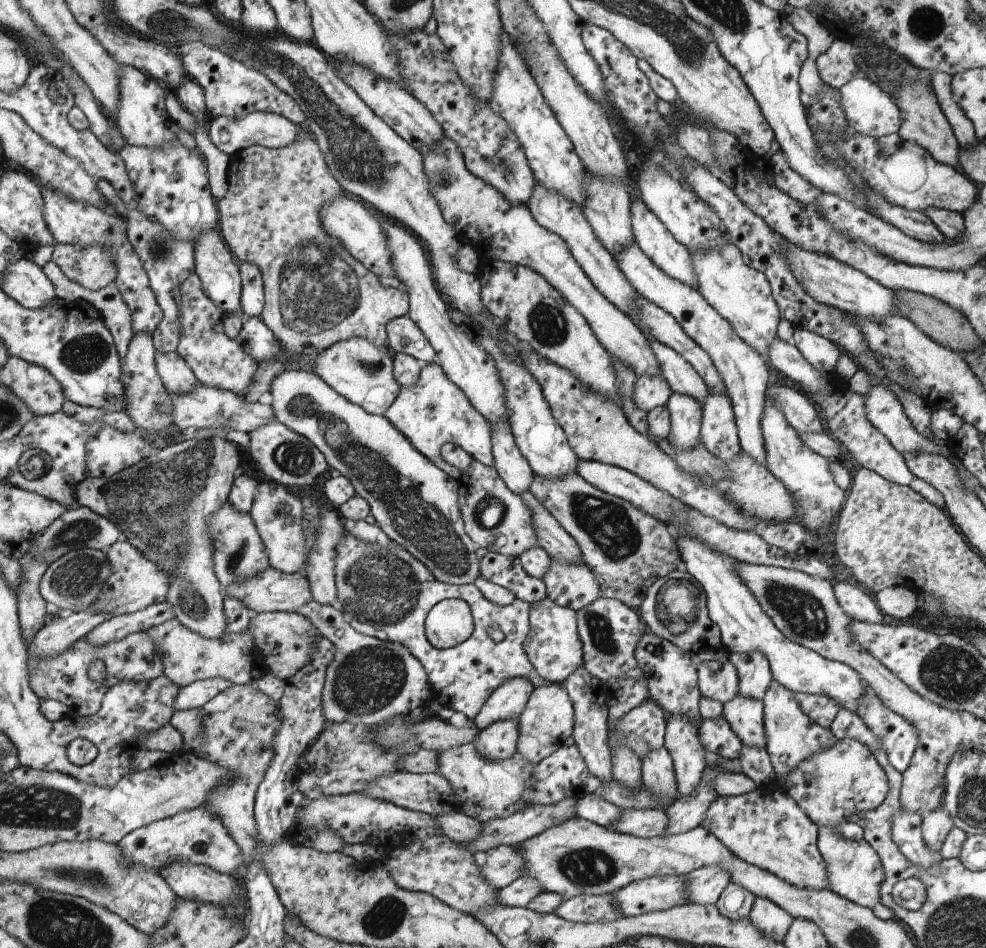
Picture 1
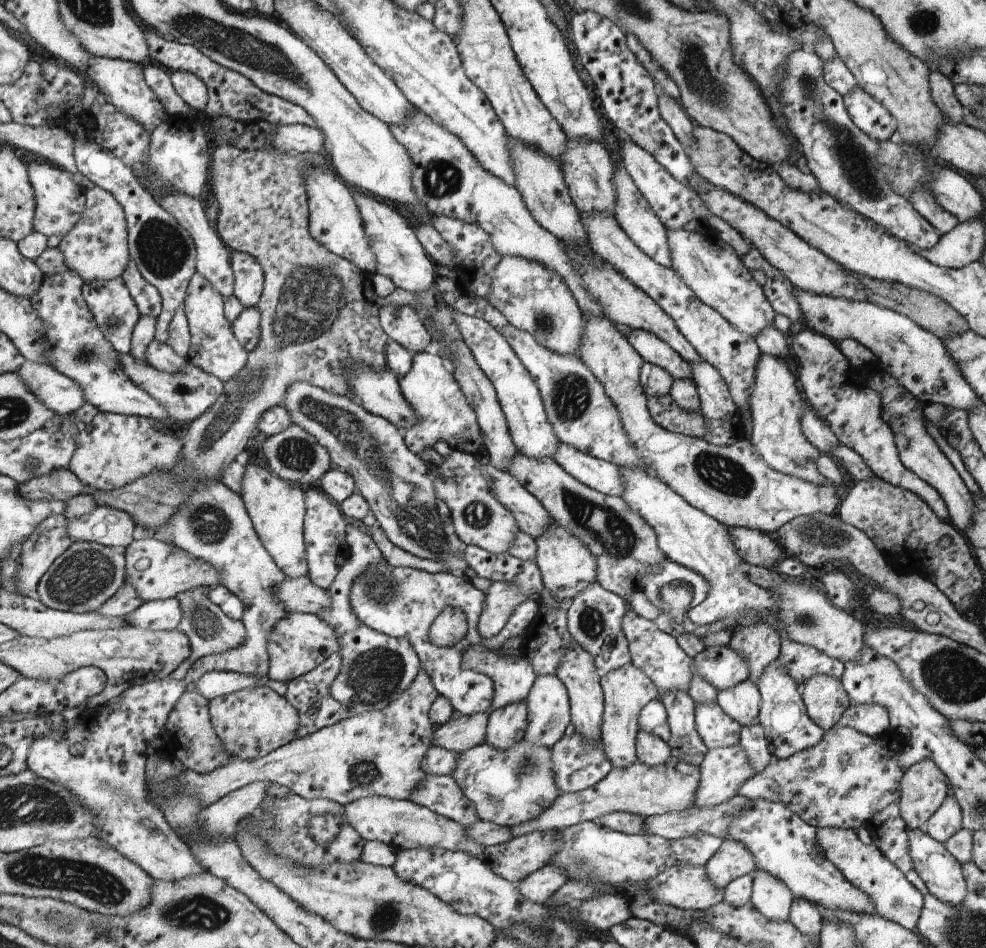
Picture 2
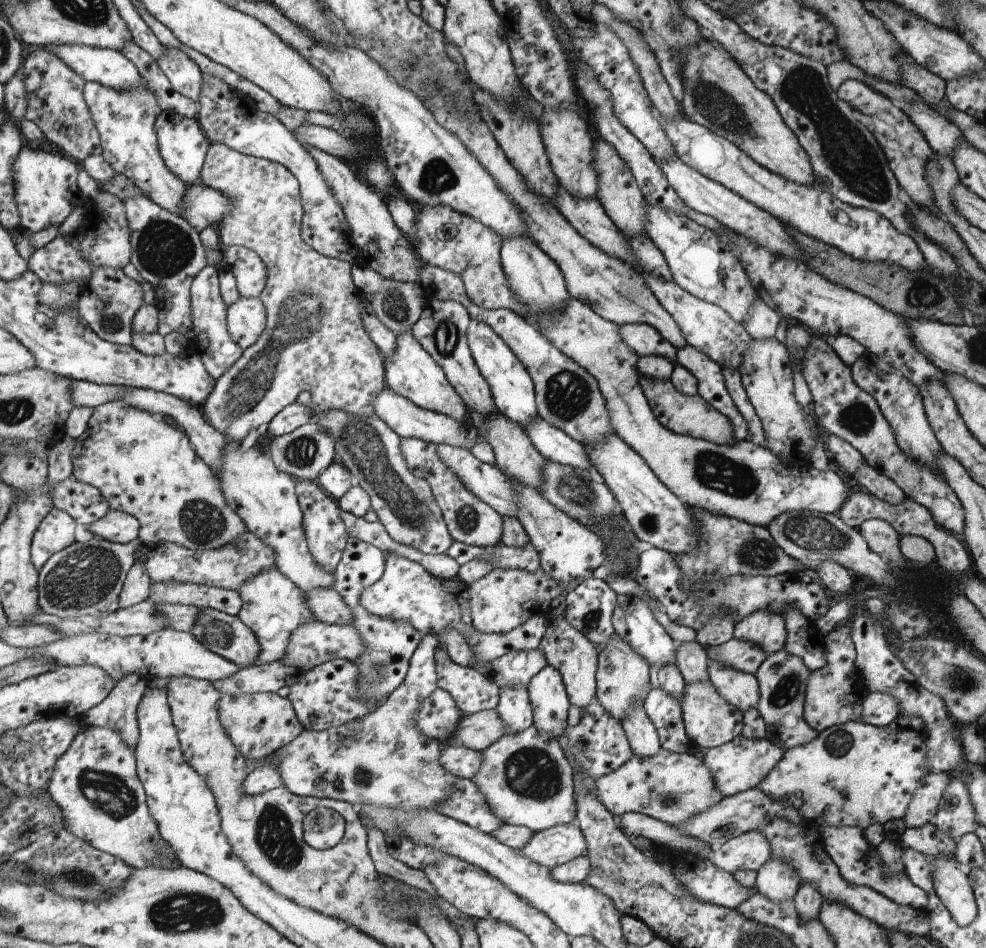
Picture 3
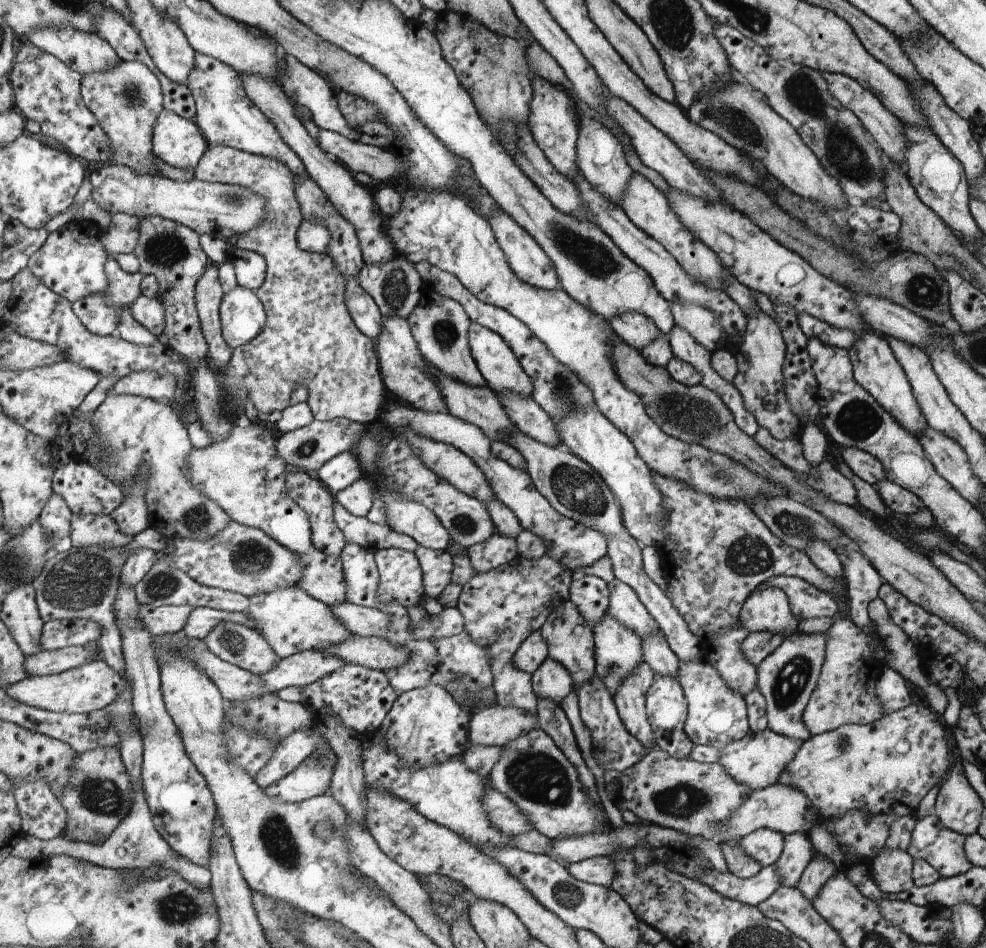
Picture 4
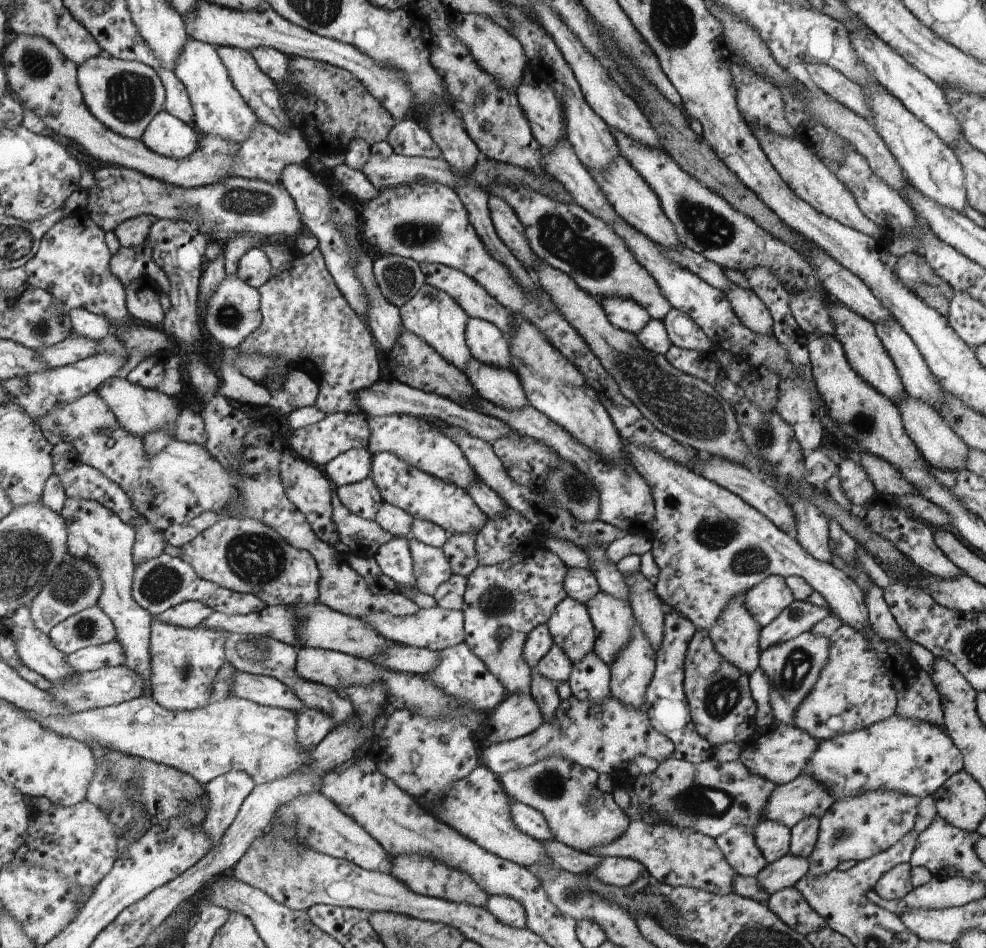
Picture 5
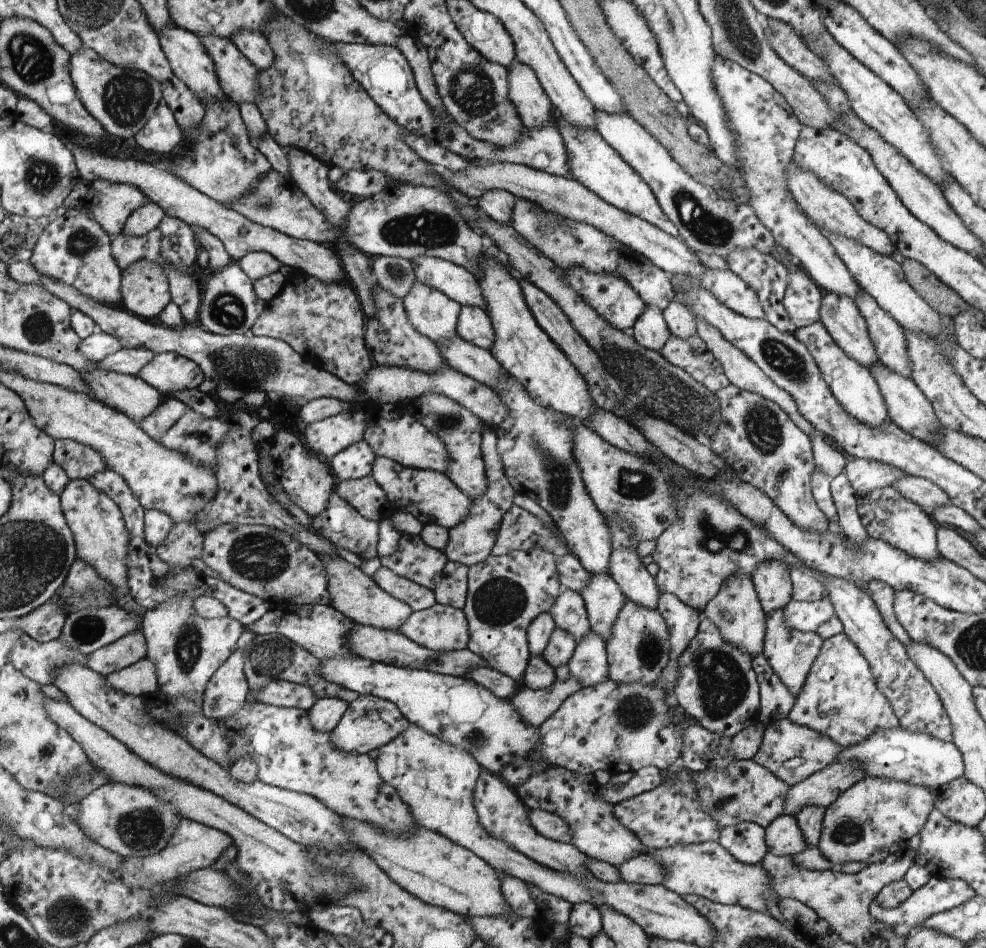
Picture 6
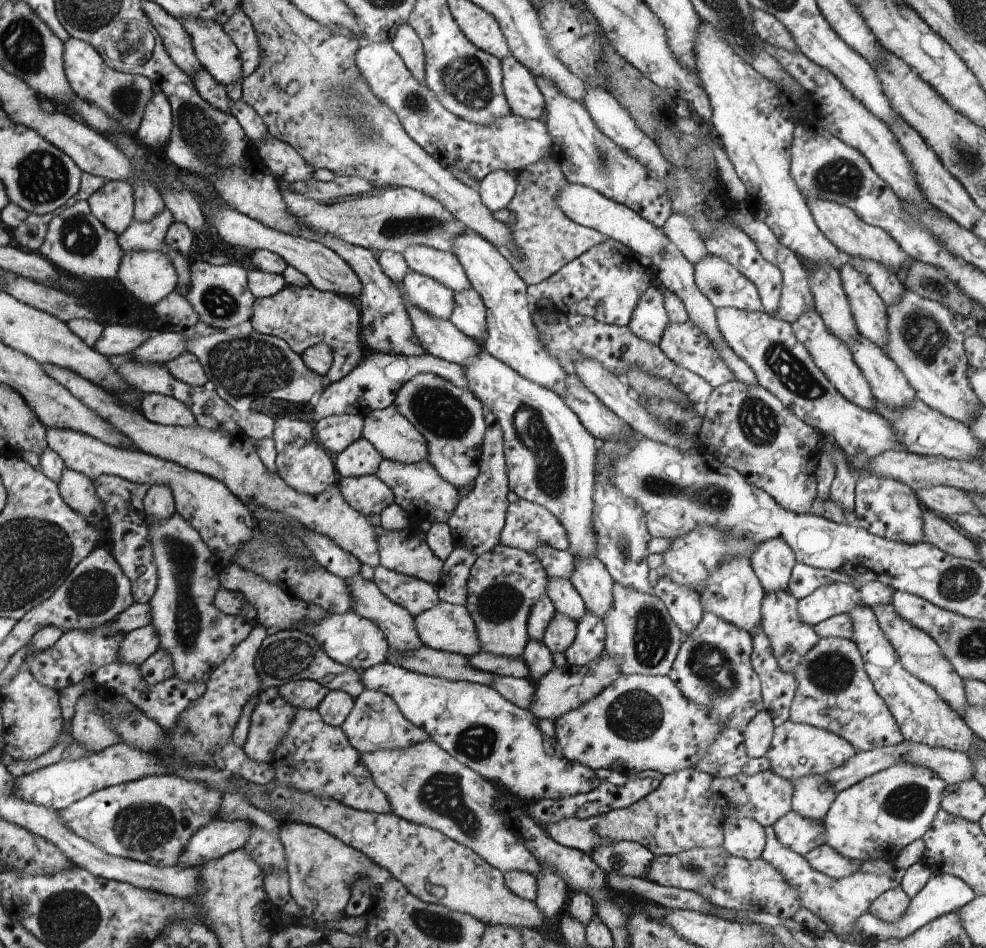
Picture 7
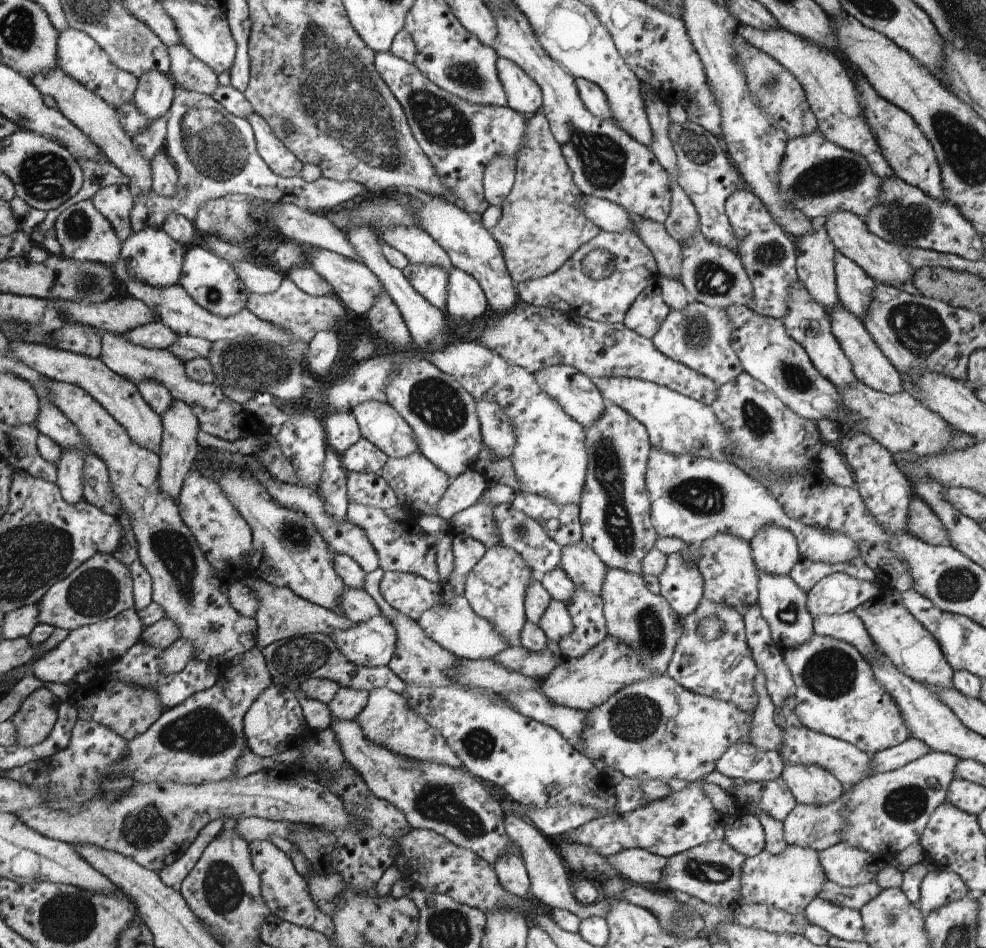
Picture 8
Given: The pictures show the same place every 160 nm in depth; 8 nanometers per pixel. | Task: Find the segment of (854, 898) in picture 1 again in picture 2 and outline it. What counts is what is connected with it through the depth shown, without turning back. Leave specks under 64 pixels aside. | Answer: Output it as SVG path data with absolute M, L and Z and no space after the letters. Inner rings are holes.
M817 827L817 839L825 857L854 885L860 887L875 904L876 914L900 923L908 930L916 930L923 907L923 894L908 882L904 873L879 852L874 843L864 844L856 835L857 829Z

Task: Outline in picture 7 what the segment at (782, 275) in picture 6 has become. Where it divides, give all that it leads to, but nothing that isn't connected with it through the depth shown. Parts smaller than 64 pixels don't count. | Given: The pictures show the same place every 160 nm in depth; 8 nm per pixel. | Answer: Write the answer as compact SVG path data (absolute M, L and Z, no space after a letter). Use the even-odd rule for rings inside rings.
M720 223L720 226L716 230L712 230L710 236L704 242L709 255L718 256L718 258L726 260L756 286L763 312L775 317L782 292L782 272L780 268L777 268L760 254L760 250L756 248L756 244L746 235L746 232L743 232L734 224Z

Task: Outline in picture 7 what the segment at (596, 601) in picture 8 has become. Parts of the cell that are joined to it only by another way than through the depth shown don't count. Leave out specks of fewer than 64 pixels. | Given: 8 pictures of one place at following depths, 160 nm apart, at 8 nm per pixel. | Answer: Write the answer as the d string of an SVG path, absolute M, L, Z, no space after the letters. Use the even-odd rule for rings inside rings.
M587 610L587 614L577 622L574 643L564 653L568 666L580 668L596 660L605 651L605 639L603 618Z

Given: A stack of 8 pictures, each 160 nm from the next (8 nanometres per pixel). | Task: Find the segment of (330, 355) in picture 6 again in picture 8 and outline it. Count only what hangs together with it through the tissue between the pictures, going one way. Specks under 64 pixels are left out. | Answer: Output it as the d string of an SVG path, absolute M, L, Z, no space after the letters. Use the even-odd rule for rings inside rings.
M287 276L282 279L278 290L268 294L249 292L246 308L255 313L263 321L282 327L291 337L302 339L309 343L320 331L332 331L338 320L346 318L344 306L334 296L324 295L322 298L312 298L304 294L300 288Z

